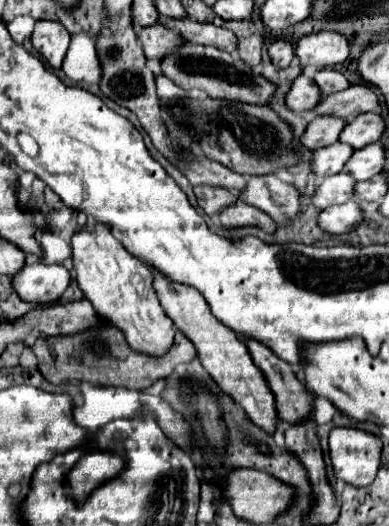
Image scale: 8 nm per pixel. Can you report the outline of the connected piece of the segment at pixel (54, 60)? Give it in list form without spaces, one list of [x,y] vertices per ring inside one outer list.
[[[37,20],[31,42],[53,68],[61,68],[69,48],[69,32],[63,24],[57,24],[55,20]]]

